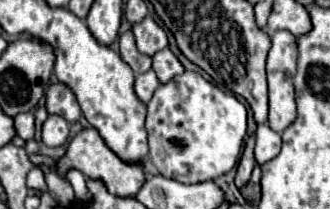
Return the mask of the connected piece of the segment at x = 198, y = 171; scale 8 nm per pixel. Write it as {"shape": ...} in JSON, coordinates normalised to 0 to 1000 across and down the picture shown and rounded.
{"shape":[[[558,340],[467,435],[442,627],[455,770],[485,837],[545,876],[612,876],[691,828],[721,780],[745,646],[745,512],[612,359]]]}

